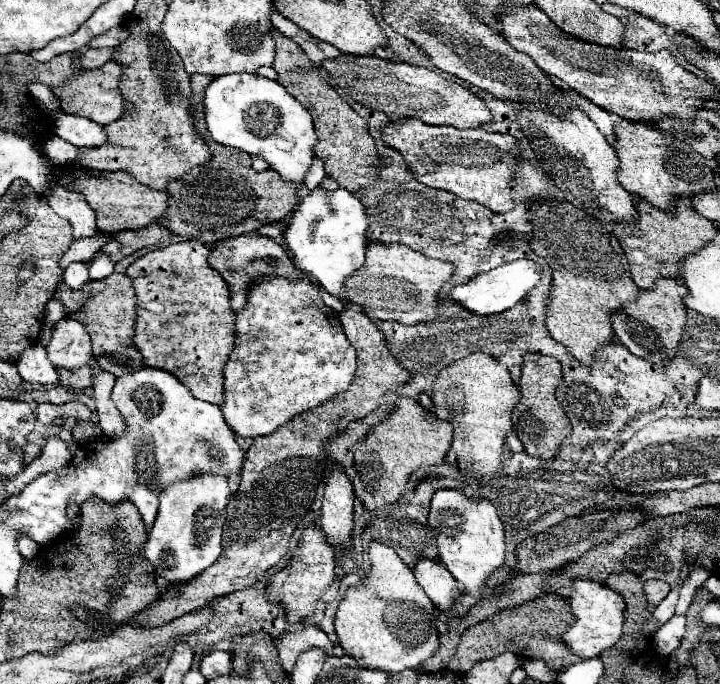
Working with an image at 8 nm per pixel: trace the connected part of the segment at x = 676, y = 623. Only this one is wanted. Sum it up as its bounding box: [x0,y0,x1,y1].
[655,615,686,654]

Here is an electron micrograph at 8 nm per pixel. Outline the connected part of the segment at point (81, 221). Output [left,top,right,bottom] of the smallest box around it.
[47,186,95,238]

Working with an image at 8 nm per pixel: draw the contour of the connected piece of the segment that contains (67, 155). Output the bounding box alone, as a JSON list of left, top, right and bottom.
[43,136,79,166]

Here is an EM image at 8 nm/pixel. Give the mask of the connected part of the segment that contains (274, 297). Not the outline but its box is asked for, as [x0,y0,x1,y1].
[223,276,357,438]

